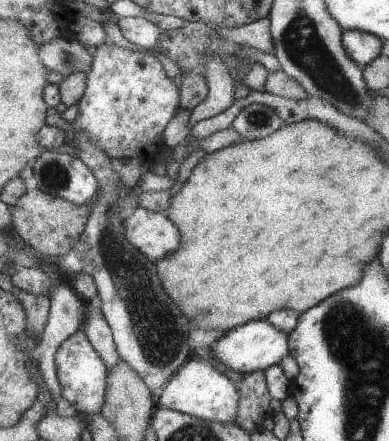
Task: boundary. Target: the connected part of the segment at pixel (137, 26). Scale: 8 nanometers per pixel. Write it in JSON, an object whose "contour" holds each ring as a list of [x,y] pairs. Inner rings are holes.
{"contour":[[[126,17],[119,19],[119,25],[125,38],[139,48],[156,50],[159,42],[162,42],[164,32],[156,23],[138,17]]]}

